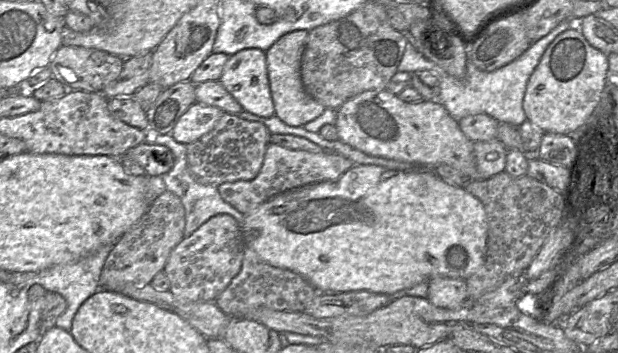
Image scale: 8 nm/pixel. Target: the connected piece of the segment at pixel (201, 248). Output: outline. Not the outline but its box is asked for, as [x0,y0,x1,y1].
[163,216,245,302]

